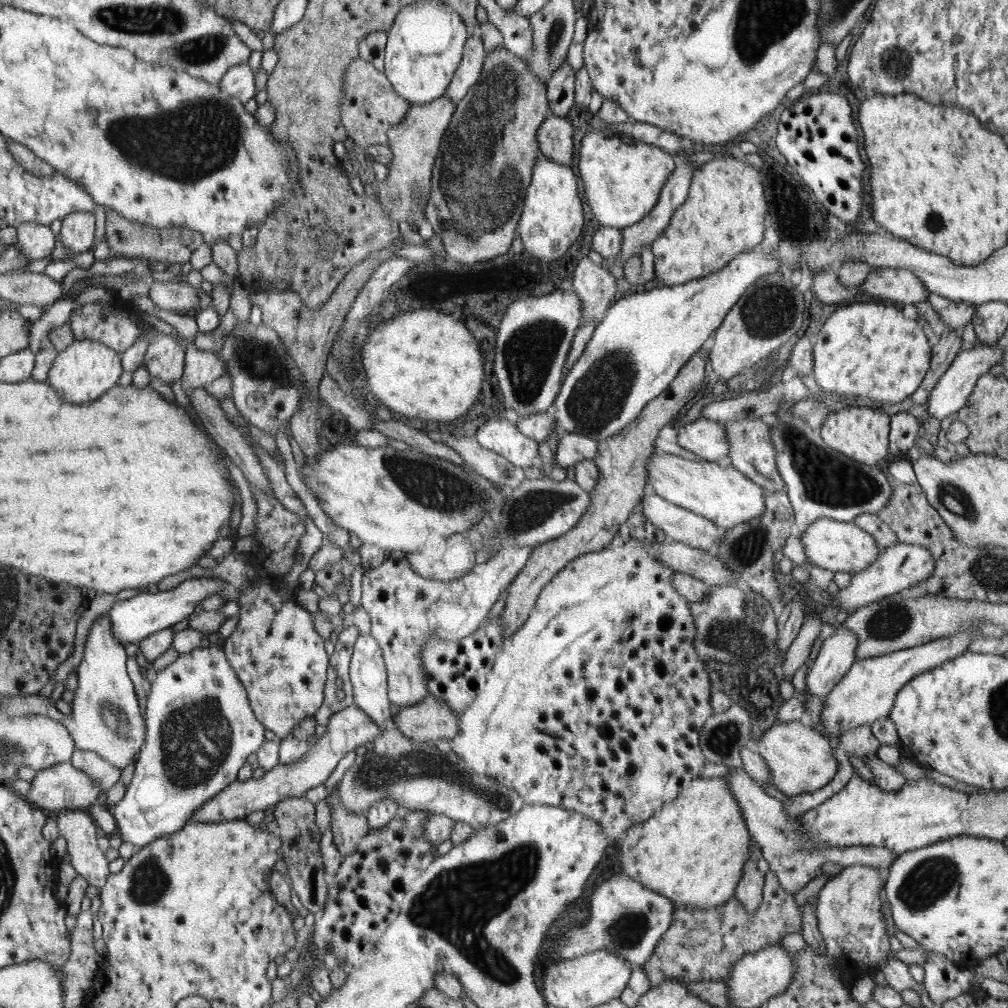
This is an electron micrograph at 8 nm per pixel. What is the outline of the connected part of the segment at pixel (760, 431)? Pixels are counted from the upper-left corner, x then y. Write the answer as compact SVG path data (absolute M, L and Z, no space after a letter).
M739 419L728 421L724 424L727 439L730 445L729 457L732 465L742 471L750 480L759 484L767 493L774 493L785 490L785 482L779 473L776 462L776 449L774 448L770 426L767 426L761 419Z

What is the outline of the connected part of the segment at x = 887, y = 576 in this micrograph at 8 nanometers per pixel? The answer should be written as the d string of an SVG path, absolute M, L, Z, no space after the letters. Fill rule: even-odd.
M898 543L888 548L882 548L877 559L866 569L856 572L848 586L840 588L838 594L833 597L838 602L838 608L843 608L843 612L852 609L856 610L871 602L878 602L881 598L886 598L903 590L917 586L917 582L922 582L930 577L935 569L935 560L930 549L925 549L920 545L909 545Z

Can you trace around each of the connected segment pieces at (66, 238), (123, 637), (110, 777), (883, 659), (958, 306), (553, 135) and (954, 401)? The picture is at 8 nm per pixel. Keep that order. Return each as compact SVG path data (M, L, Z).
M90 212L71 213L63 219L60 236L62 244L72 254L79 255L89 250L94 244L94 230L96 229L96 219Z
M192 577L180 582L176 587L167 591L152 593L139 593L121 595L110 612L112 634L120 643L134 642L139 644L152 634L160 630L171 628L174 624L182 622L200 606L206 598L218 594L222 590L222 581L215 577Z
M76 748L73 760L75 765L79 766L84 774L92 777L104 792L110 790L119 781L121 770L94 751L83 751Z
M960 632L956 636L928 642L922 646L909 647L894 653L871 657L855 661L848 673L841 678L832 691L824 696L822 710L822 724L826 726L824 736L838 736L838 732L846 732L851 728L871 725L878 719L889 716L894 707L894 699L898 692L908 685L916 675L923 674L935 667L944 665L944 662L952 660L963 653L972 645L974 638L966 632Z
M930 293L927 300L947 324L949 329L959 330L973 319L975 305L964 301L953 301L939 294Z
M550 114L537 130L536 142L540 142L540 154L560 166L570 167L572 161L572 137L574 125L570 117Z
M988 344L984 347L961 350L948 367L948 370L940 376L940 380L928 397L926 402L928 404L928 414L926 418L932 417L940 421L944 420L946 416L958 412L958 410L965 406L968 397L975 387L976 381L983 374L988 373L992 366L1001 364L1004 354L1005 350L1003 348L996 347L995 345L989 346Z

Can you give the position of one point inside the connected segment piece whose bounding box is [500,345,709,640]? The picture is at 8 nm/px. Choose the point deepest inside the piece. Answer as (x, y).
(622, 459)

